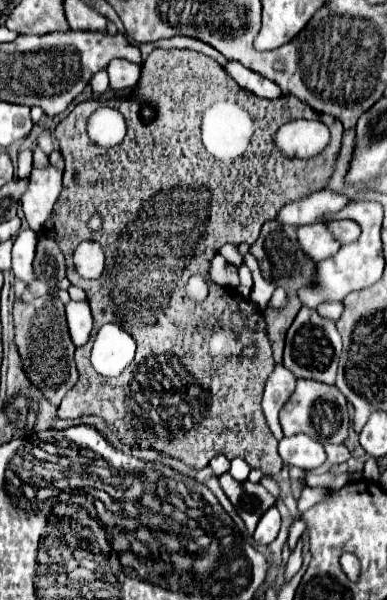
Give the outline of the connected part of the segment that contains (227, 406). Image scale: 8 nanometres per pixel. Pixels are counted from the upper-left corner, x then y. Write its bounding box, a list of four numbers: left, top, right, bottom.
[51,49,343,475]

